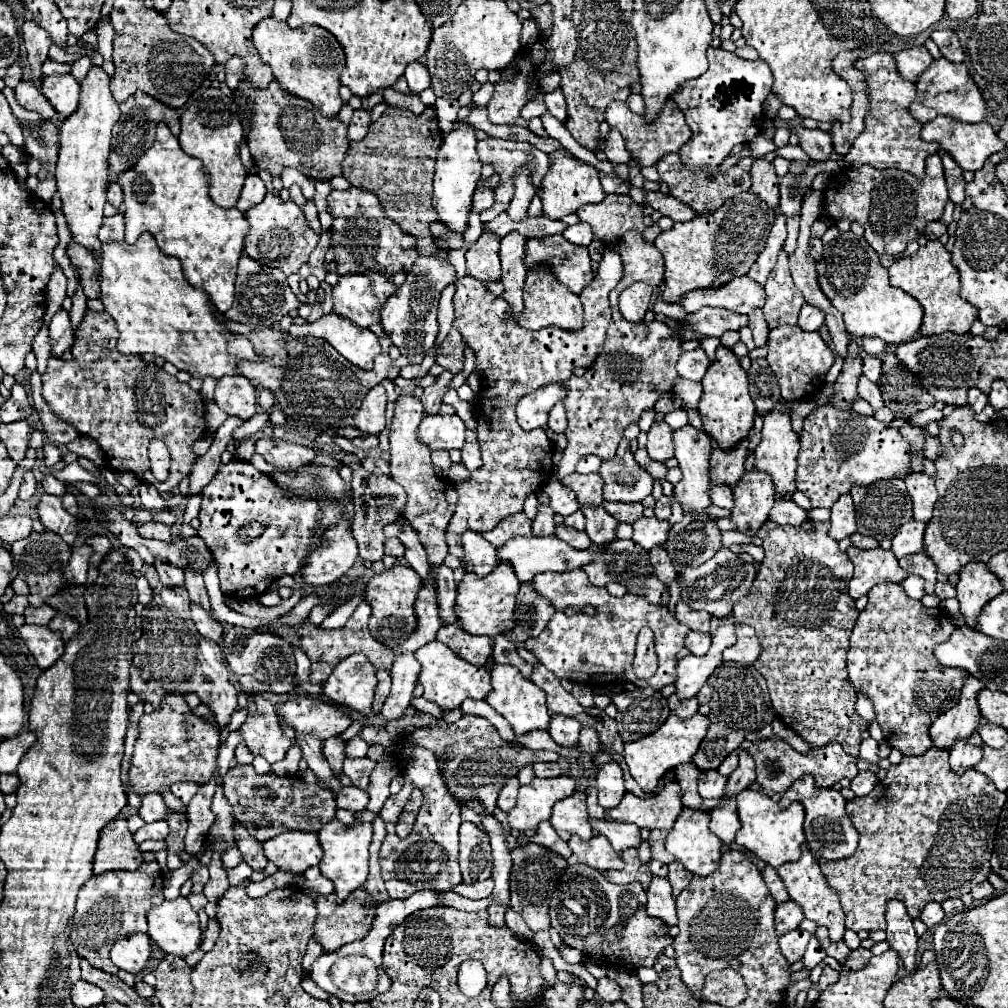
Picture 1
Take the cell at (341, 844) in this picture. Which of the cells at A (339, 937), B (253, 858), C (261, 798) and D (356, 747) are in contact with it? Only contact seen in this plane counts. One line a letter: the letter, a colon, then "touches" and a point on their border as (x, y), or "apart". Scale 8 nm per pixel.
A: touches (350, 894)
B: apart
C: touches (324, 824)
D: apart

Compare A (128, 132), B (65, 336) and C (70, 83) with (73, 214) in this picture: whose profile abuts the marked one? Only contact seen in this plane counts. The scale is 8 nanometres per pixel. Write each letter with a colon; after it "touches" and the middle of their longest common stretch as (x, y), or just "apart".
A: touches (110, 141)
B: apart
C: touches (78, 102)

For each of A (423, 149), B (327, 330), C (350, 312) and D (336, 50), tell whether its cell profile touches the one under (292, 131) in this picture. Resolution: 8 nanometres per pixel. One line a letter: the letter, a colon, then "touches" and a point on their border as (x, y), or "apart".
A: touches (343, 158)
B: apart
C: apart
D: touches (303, 98)

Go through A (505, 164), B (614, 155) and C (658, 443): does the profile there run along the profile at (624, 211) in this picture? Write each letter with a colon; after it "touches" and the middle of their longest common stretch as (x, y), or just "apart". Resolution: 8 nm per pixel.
A: apart
B: apart
C: apart

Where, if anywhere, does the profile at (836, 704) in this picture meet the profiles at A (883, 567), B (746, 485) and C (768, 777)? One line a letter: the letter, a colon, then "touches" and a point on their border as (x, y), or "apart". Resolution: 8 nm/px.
A: touches (852, 575)
B: touches (761, 526)
C: touches (840, 744)

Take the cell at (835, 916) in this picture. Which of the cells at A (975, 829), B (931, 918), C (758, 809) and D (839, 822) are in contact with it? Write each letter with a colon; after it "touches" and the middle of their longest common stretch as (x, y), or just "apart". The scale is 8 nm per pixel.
A: touches (835, 891)
B: apart
C: touches (795, 860)
D: touches (812, 851)

